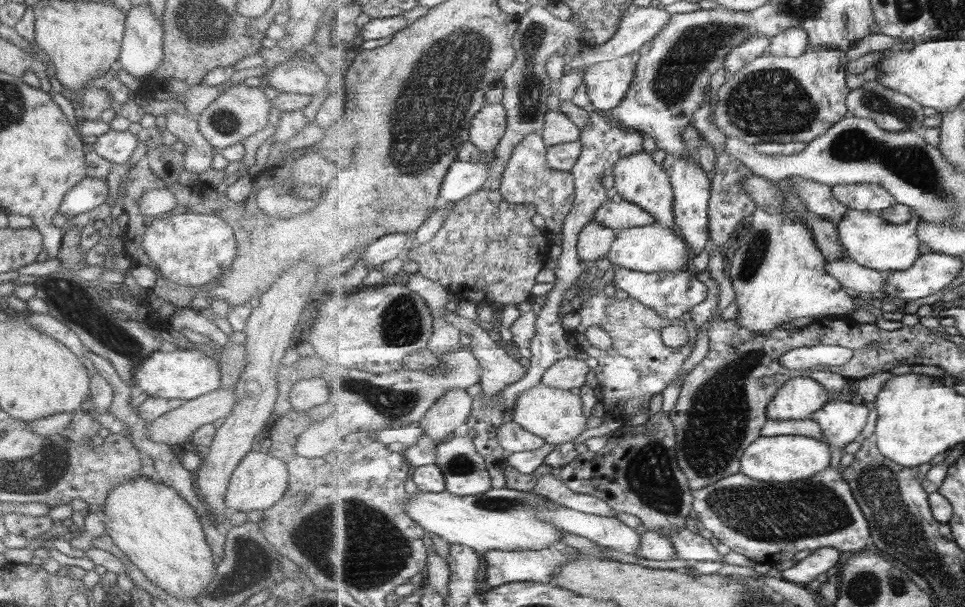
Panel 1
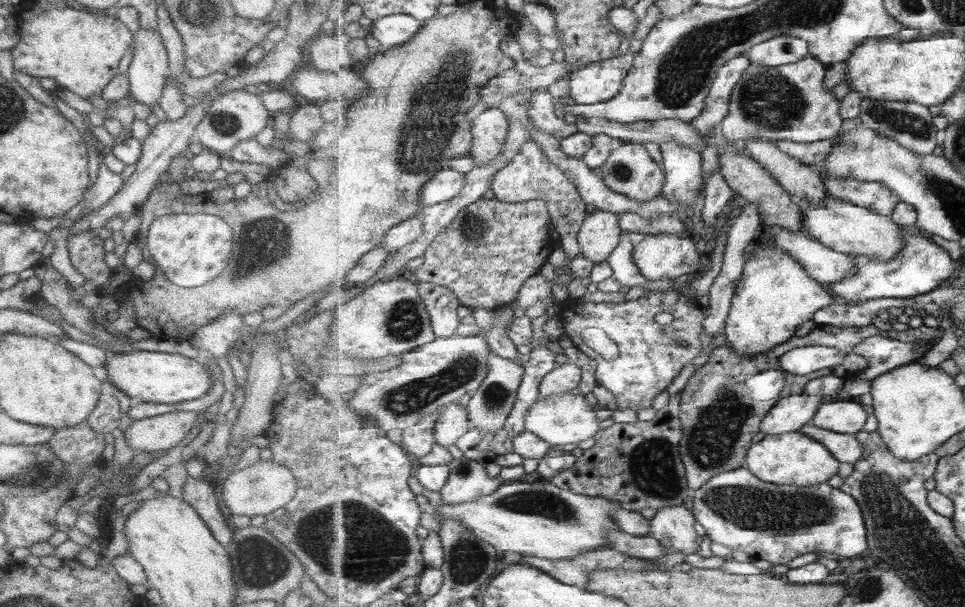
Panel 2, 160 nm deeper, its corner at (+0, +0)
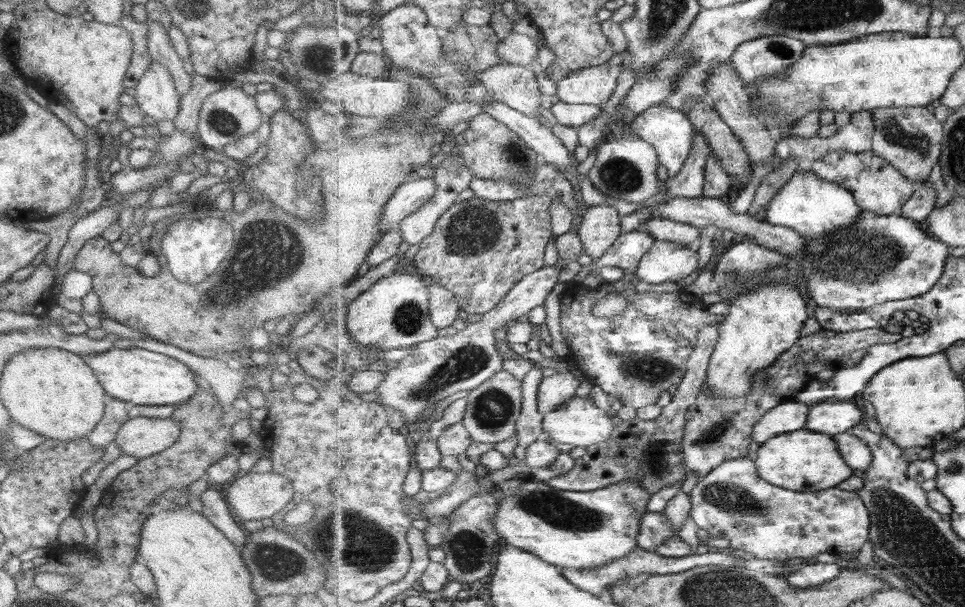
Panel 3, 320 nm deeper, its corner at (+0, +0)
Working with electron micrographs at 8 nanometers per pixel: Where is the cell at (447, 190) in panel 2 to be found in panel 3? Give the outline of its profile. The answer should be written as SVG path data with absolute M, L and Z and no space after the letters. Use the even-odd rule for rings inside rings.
M434 177L414 178L404 182L396 190L383 211L383 220L379 224L380 237L390 230L399 229L401 222L415 214L437 192Z

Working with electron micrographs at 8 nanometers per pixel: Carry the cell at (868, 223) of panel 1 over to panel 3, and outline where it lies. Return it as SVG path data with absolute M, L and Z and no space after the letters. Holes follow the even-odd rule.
M797 171L791 180L779 189L774 199L767 205L764 220L770 224L787 226L796 230L803 238L820 239L836 230L853 226L861 216L862 208L856 201L855 195L847 187L836 182L821 178L815 171Z

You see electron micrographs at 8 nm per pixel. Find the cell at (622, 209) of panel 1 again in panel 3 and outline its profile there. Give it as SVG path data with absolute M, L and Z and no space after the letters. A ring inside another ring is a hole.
M649 219L647 229L648 234L653 235L657 241L675 242L689 248L696 248L699 245L701 231L675 220Z

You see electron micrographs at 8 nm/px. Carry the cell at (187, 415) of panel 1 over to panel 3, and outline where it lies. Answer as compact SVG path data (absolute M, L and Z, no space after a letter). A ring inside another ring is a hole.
M136 417L121 424L114 441L121 455L145 459L175 443L179 425L173 419Z

